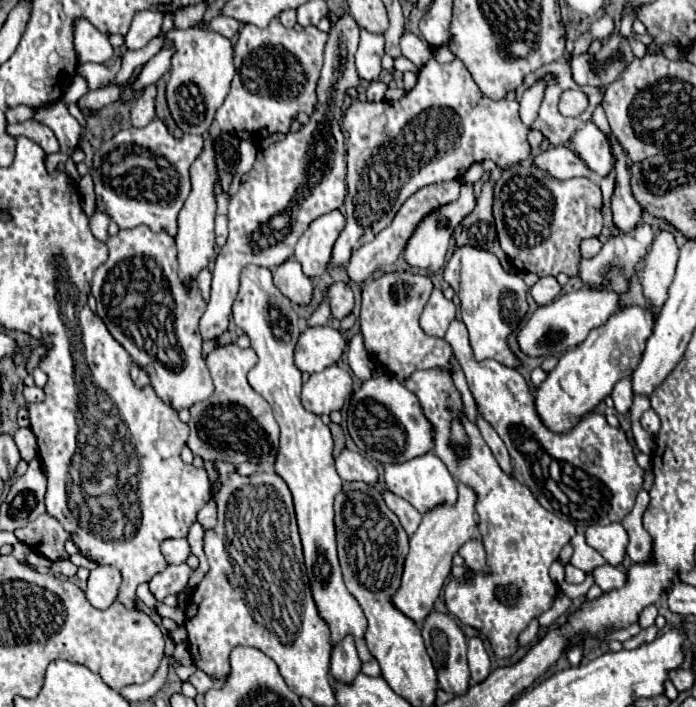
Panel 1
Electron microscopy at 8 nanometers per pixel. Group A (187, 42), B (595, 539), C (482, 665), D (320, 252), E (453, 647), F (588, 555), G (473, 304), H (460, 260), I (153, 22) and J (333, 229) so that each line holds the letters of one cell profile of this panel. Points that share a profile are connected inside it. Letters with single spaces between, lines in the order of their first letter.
A
B
C
D J
E
F
G H
I

